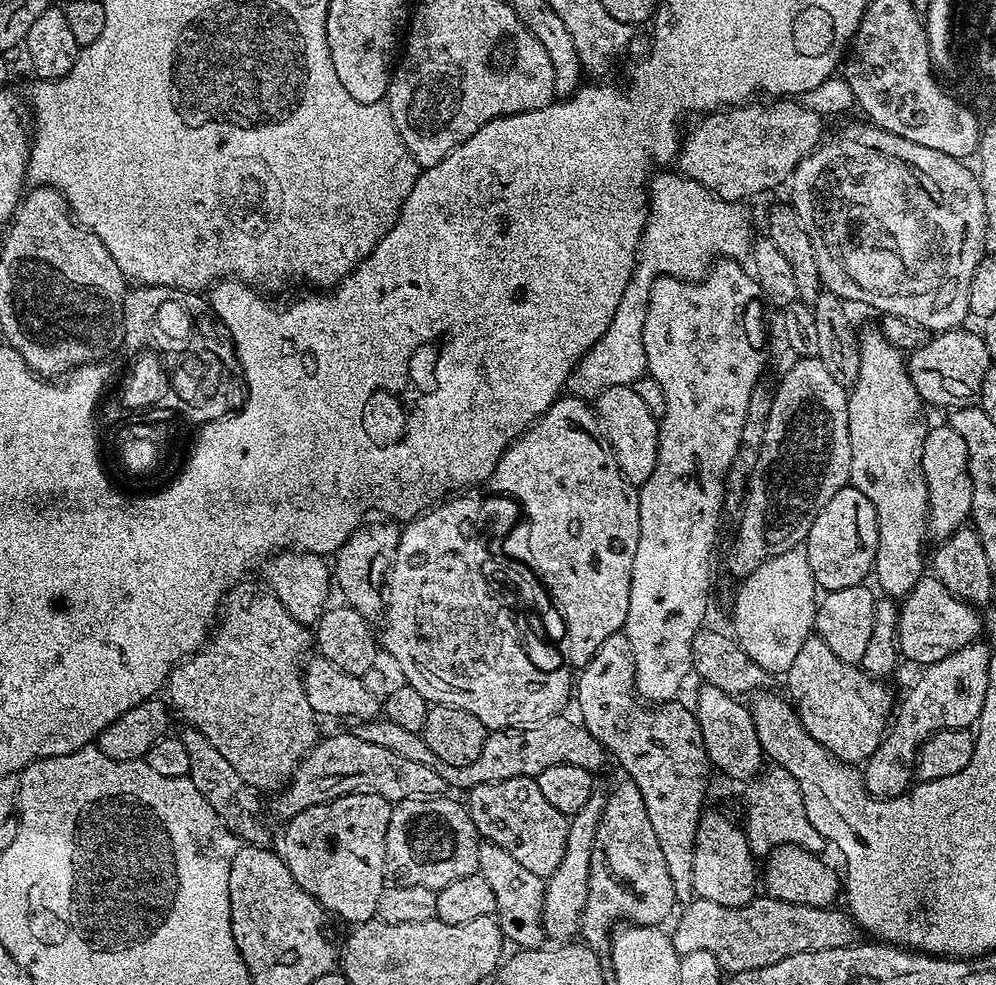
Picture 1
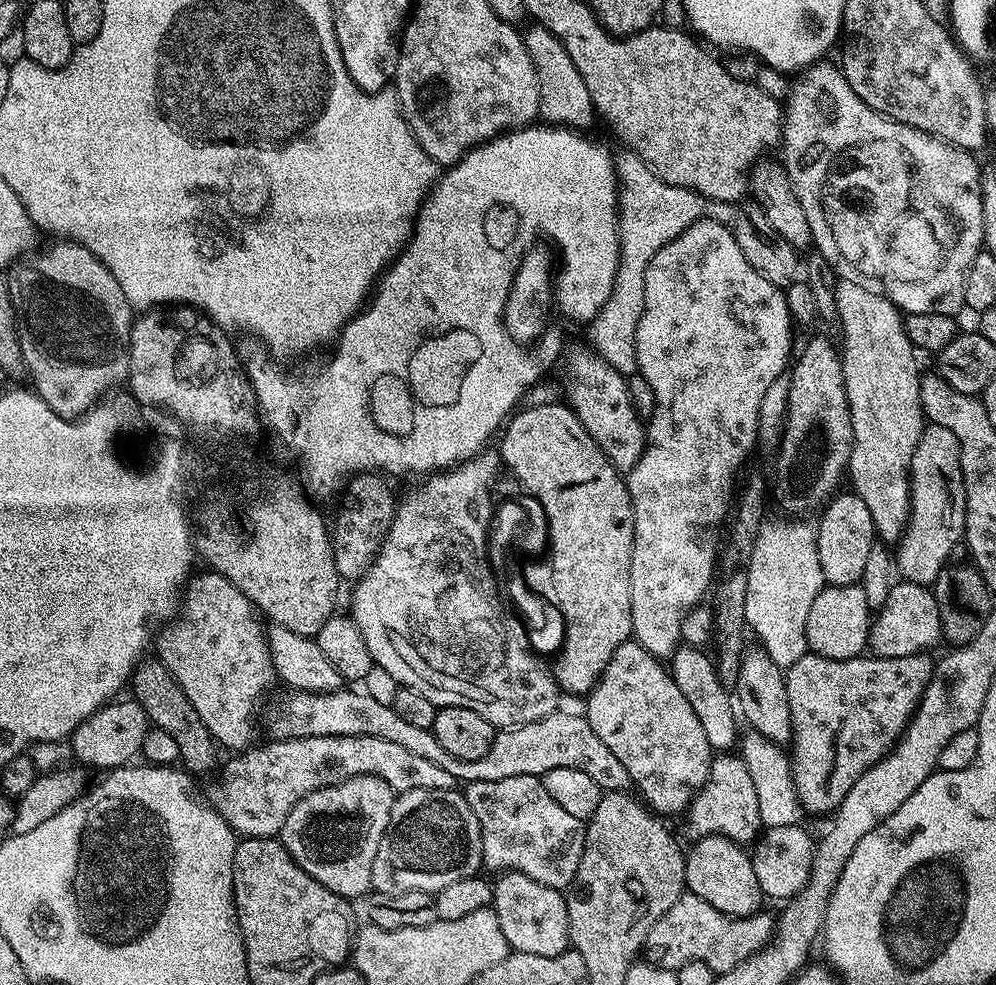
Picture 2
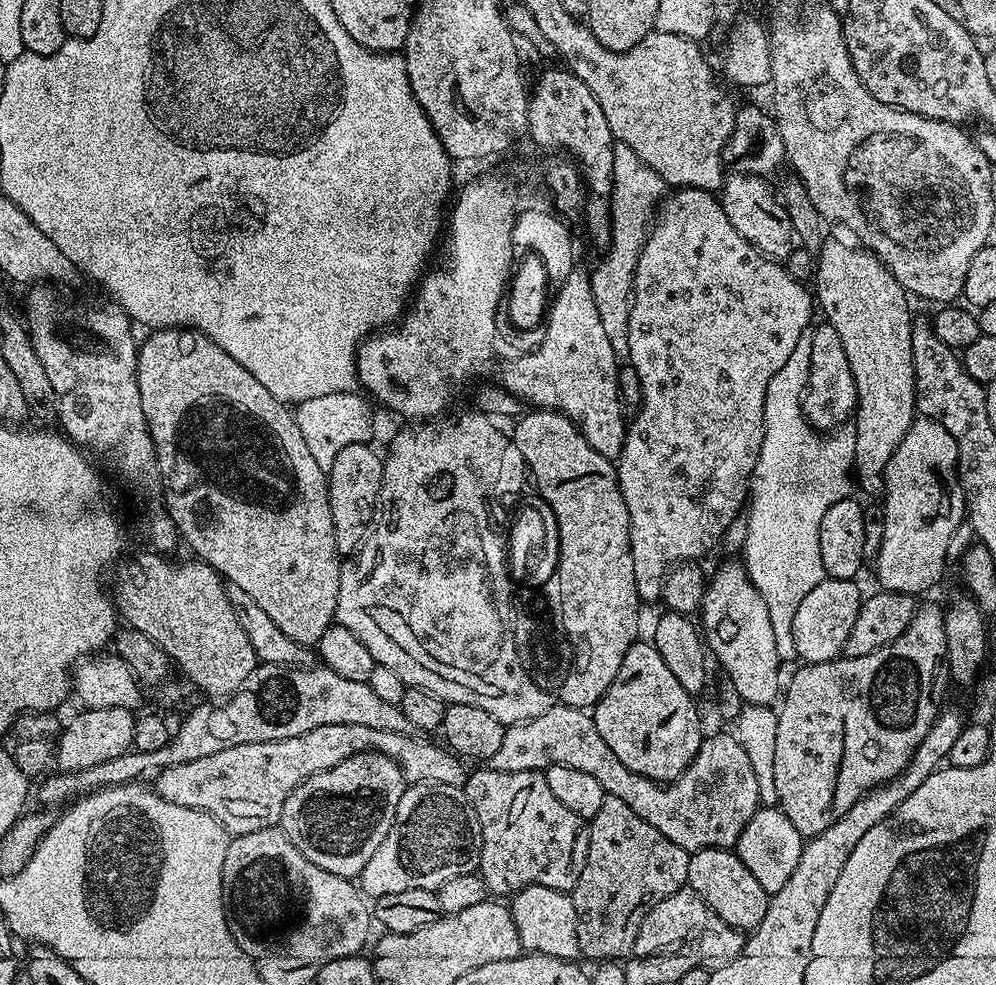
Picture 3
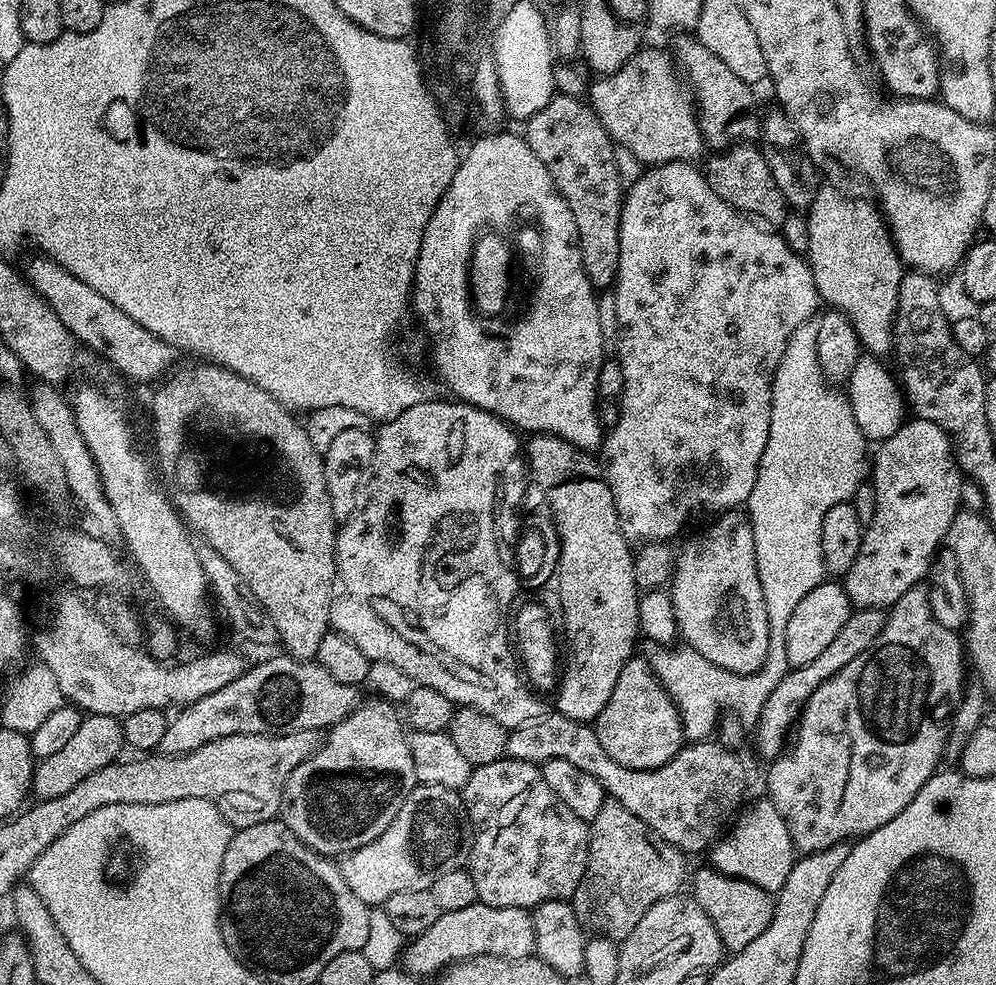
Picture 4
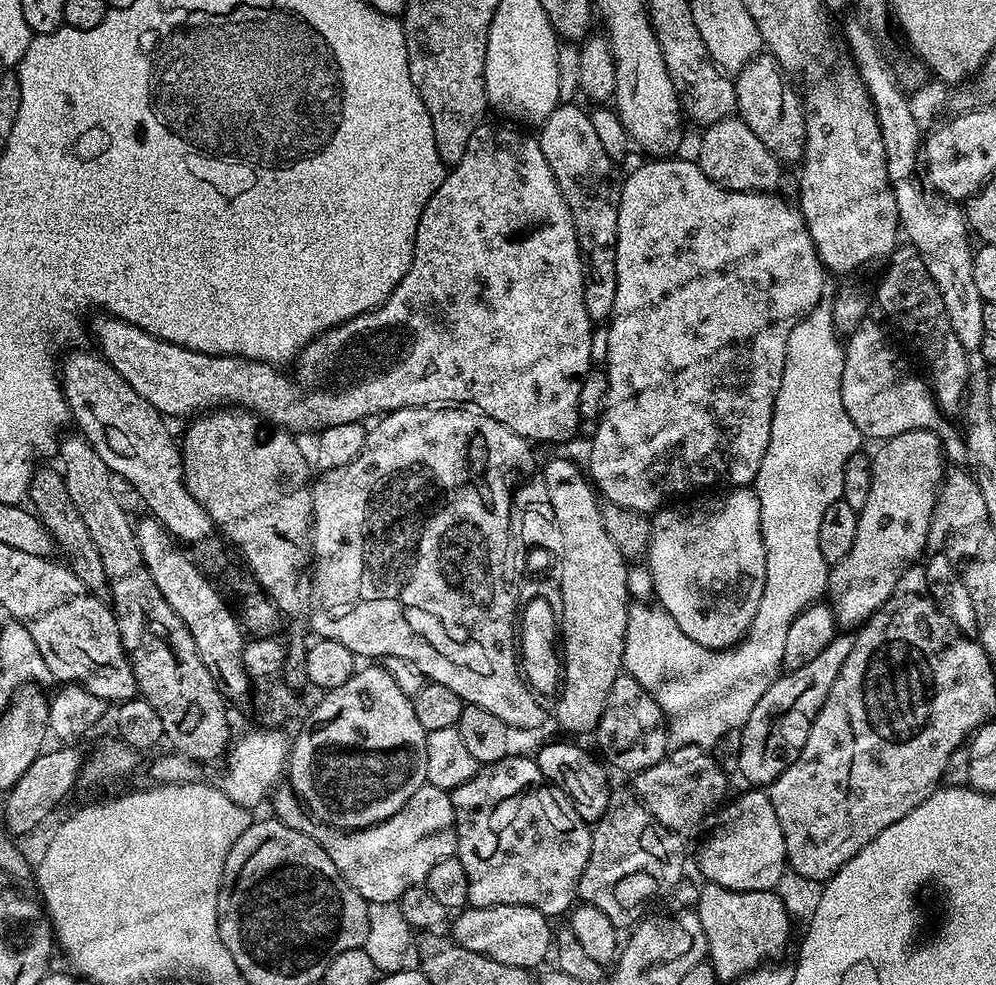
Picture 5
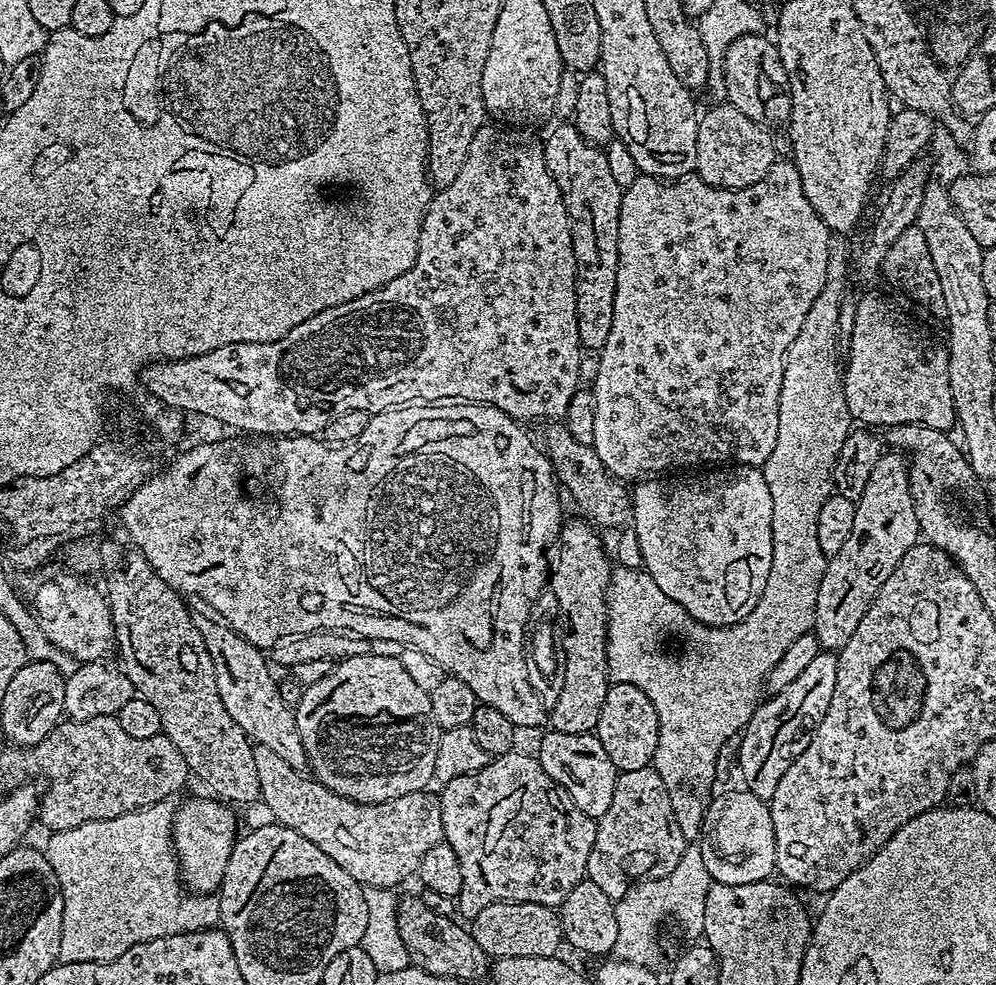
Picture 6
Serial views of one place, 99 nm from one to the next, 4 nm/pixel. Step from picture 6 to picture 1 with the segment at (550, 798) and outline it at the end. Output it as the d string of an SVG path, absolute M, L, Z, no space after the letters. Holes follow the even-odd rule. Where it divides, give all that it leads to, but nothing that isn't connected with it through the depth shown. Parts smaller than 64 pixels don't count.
M531 776L506 778L502 782L490 782L467 789L466 807L477 833L487 843L496 844L510 858L526 866L530 874L547 878L558 870L567 852L568 821L538 790L538 782Z

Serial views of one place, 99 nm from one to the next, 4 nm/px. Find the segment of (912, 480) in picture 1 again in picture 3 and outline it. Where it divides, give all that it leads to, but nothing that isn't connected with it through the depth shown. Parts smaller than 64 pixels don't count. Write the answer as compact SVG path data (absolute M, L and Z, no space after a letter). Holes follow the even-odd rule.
M828 242L820 249L815 261L814 300L819 311L820 308L824 311L823 319L834 326L834 330L838 330L838 338L842 338L846 359L850 362L850 374L854 374L857 406L854 413L854 472L859 487L861 484L866 491L880 494L884 490L884 468L890 462L894 450L898 450L898 442L902 442L906 430L910 430L912 421L918 416L912 357L914 315L908 309L909 293L894 278L892 271L878 257L873 256L871 251L856 248Z

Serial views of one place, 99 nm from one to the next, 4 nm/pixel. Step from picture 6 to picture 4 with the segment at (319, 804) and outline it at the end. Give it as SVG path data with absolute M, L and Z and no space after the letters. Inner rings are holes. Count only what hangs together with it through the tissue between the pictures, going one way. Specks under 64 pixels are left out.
M417 783L416 787L412 789L412 793L402 802L402 806L394 818L394 822L390 822L390 826L386 826L386 830L382 834L378 834L378 838L374 838L374 842L370 842L366 846L362 846L358 850L354 850L343 857L343 859L339 861L338 867L342 874L342 878L346 878L346 886L350 886L350 890L354 890L354 894L358 894L358 898L362 898L364 904L369 906L384 906L388 899L392 898L394 894L401 894L402 891L426 891L431 889L434 878L440 877L441 874L446 874L446 870L465 867L468 862L468 857L471 855L472 823L468 817L466 806L464 805L463 795L455 788Z

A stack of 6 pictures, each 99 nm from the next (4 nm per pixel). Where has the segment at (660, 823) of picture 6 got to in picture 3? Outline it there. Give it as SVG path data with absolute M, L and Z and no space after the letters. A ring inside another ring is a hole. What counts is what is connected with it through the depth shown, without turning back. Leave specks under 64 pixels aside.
M605 795L598 814L588 824L588 853L586 866L571 890L576 911L576 937L580 956L591 962L620 962L633 955L641 922L658 902L670 898L670 894L685 887L688 882L688 857L682 846L674 846L670 838L658 834L650 822L642 822L626 802Z

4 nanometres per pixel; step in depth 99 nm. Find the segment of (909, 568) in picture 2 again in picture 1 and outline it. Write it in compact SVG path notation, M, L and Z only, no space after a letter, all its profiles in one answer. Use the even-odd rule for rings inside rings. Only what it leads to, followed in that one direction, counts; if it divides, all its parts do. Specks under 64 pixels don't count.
M947 426L929 427L928 437L924 439L924 449L920 459L924 471L924 481L928 487L927 531L936 535L937 541L945 540L959 530L969 519L972 510L972 483L968 477L968 455L966 442Z

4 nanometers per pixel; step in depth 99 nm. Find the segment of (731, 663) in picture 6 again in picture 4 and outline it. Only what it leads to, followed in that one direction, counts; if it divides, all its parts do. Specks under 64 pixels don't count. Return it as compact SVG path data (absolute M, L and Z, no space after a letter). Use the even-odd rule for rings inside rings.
M807 320L802 326L798 326L798 330L794 330L794 334L790 334L790 342L786 342L786 350L782 353L782 358L778 362L778 370L772 379L772 409L770 410L770 438L766 438L766 450L762 454L762 462L758 466L758 478L754 482L754 490L750 494L746 505L746 515L752 522L752 533L754 534L754 554L756 555L756 565L758 566L758 578L764 587L764 601L768 607L768 625L770 626L770 646L768 647L768 658L765 660L761 668L756 672L747 672L746 674L738 674L731 672L725 668L714 666L714 662L710 662L706 658L702 658L698 653L687 646L656 646L653 647L652 656L647 657L648 664L654 670L654 674L660 680L660 684L670 694L670 698L676 704L676 708L680 712L680 720L684 723L684 734L689 741L699 742L713 735L716 722L721 715L729 710L736 712L742 718L742 722L746 726L755 725L762 714L762 708L766 706L766 700L770 698L770 694L774 690L774 686L778 686L778 682L782 682L782 678L788 671L790 665L786 658L786 625L790 623L790 614L794 614L794 609L798 606L798 602L802 602L802 598L806 598L806 594L810 594L810 590L814 590L814 586L825 583L826 573L824 570L824 559L822 558L822 518L826 518L826 510L830 510L830 506L842 504L851 501L855 491L858 490L860 484L865 483L870 476L870 444L864 439L862 430L858 430L858 422L854 422L854 410L850 406L847 395L843 391L837 390L833 385L828 383L827 378L822 374L822 366L818 366L818 326L816 320Z

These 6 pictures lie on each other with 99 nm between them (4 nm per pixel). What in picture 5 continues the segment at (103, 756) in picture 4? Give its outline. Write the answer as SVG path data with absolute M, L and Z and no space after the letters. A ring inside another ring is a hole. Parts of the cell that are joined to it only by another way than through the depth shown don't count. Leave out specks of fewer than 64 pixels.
M56 746L51 750L41 752L38 758L34 758L34 762L30 762L30 770L26 770L26 774L22 774L22 778L18 778L18 782L13 788L7 789L4 800L4 820L9 833L13 837L21 838L27 832L32 832L48 814L68 795L72 792L76 780L81 777L84 766L85 757L80 756L79 747L76 746Z

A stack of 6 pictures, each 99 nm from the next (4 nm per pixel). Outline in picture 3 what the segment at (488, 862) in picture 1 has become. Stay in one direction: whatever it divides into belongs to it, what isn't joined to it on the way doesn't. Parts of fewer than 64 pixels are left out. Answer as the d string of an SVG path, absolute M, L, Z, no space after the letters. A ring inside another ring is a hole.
M526 886L511 897L510 907L520 947L525 953L571 961L580 956L576 937L576 911L569 893L550 890L550 886Z

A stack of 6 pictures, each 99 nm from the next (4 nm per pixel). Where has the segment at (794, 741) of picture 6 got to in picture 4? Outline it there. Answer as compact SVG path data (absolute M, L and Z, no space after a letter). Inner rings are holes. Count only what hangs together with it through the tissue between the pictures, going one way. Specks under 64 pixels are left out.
M856 608L852 616L846 618L846 626L842 626L842 630L838 630L837 636L830 641L830 646L826 646L826 650L822 650L822 654L818 654L818 658L814 658L814 662L795 665L784 675L782 682L778 682L778 686L774 686L770 698L766 700L766 706L762 708L759 720L754 725L756 748L765 756L765 761L771 762L785 751L790 740L790 733L799 721L810 694L814 694L814 690L818 690L818 686L822 686L822 682L834 678L834 674L838 674L838 670L842 670L842 666L846 666L848 663L854 662L854 658L858 658L858 654L862 654L862 650L866 650L866 646L870 646L870 642L874 642L874 638L878 638L878 634L882 634L885 619L885 613L879 608Z

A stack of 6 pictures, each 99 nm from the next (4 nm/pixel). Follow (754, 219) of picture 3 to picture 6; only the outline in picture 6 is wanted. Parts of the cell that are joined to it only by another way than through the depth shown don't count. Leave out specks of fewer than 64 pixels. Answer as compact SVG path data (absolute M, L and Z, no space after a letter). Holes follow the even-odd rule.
M727 102L716 104L708 113L699 117L698 126L698 154L696 155L695 175L700 177L703 184L707 184L712 190L735 190L754 186L770 170L770 166L776 163L778 153L772 145L772 136L767 127L755 124L742 110L734 110L734 106Z

